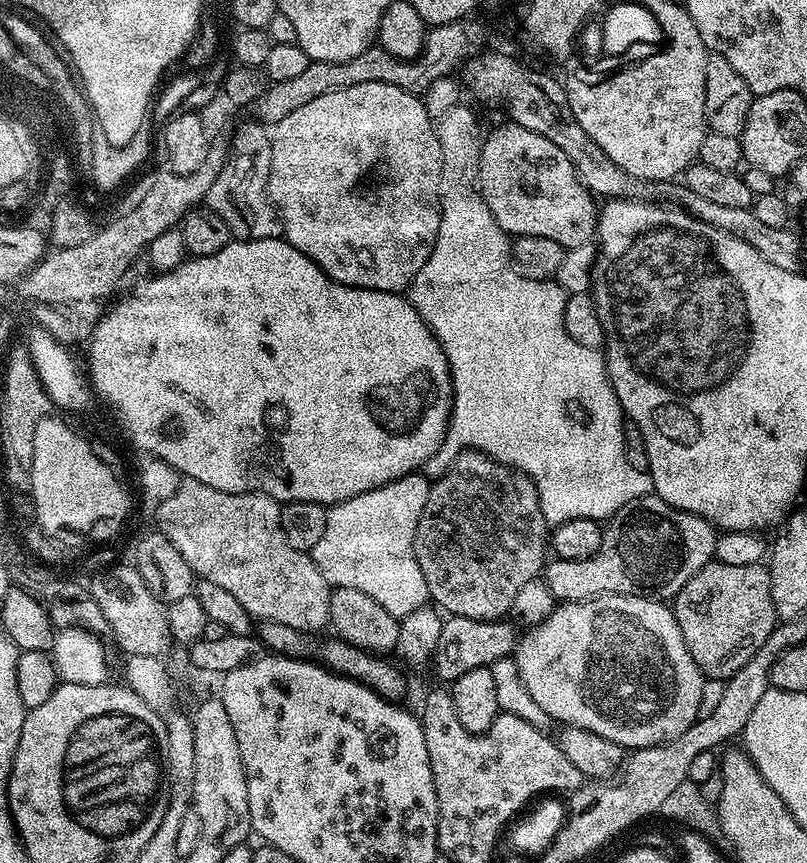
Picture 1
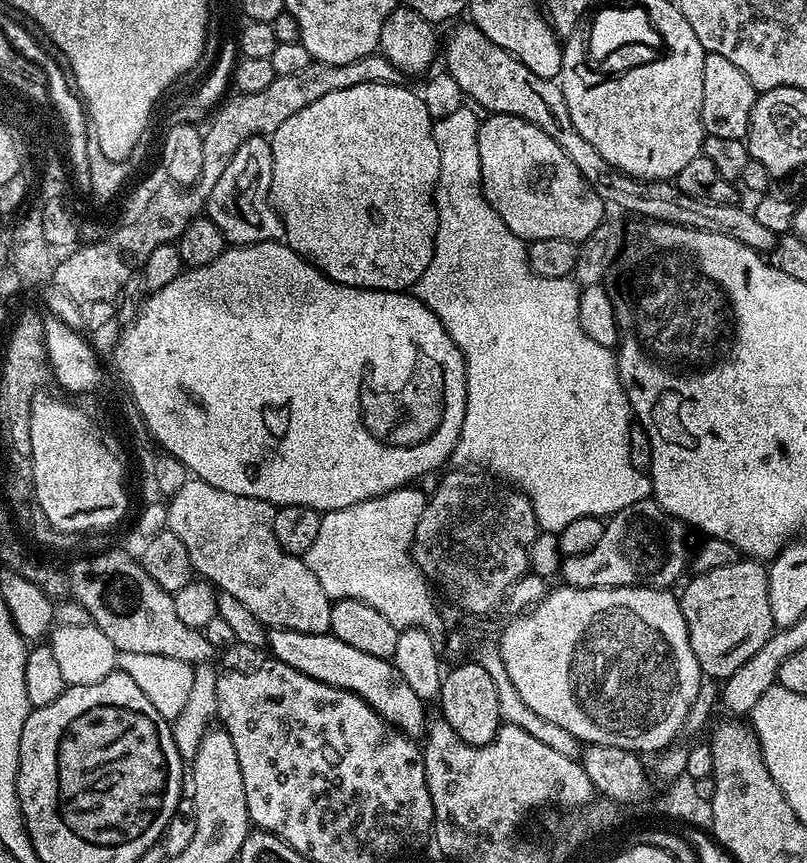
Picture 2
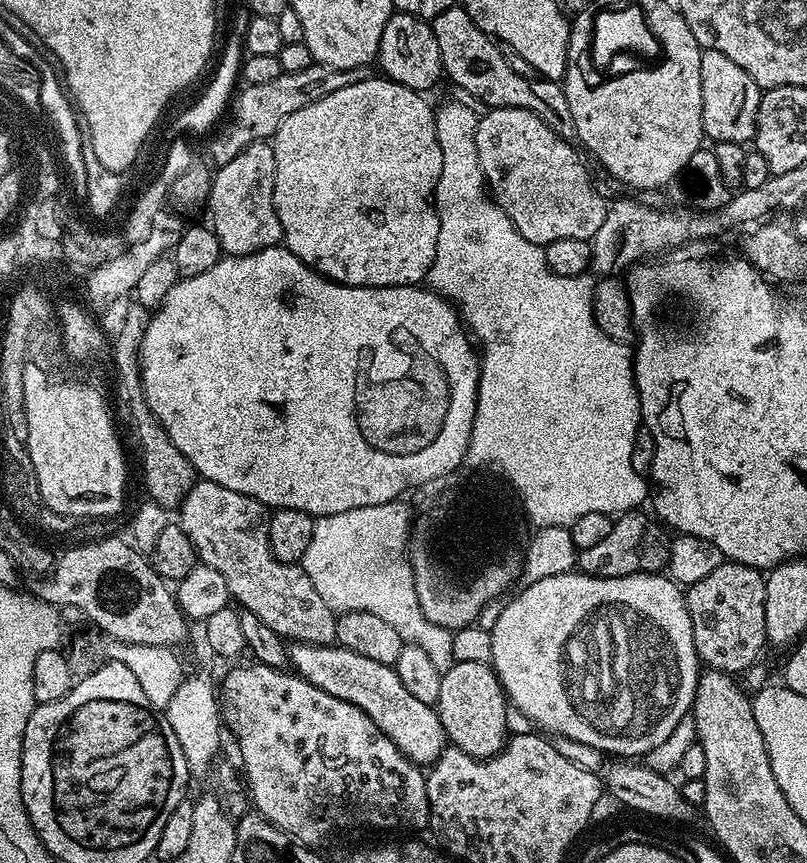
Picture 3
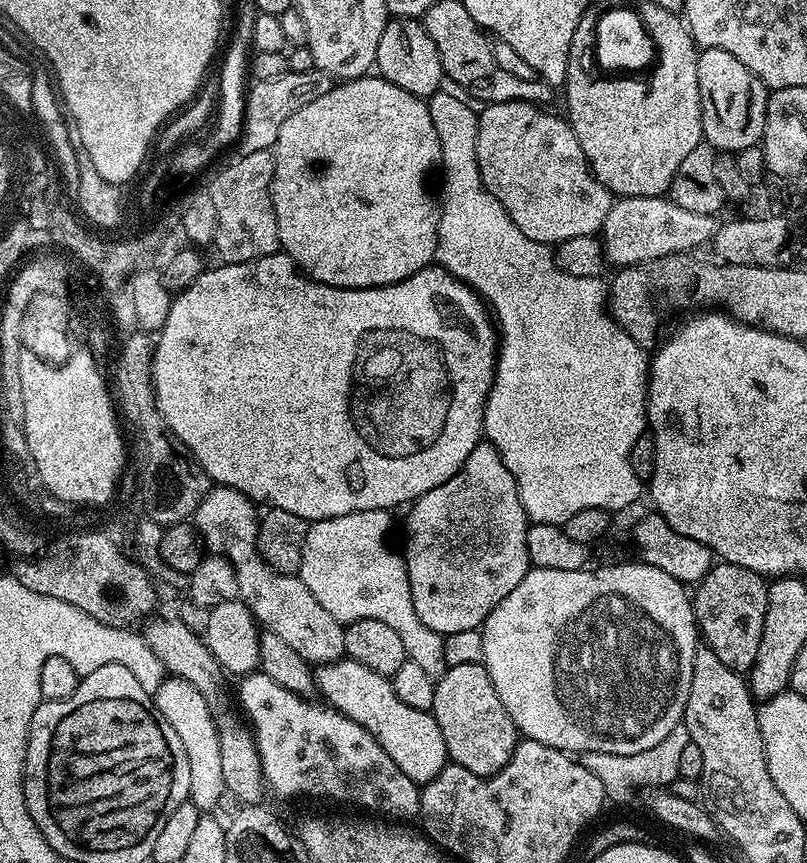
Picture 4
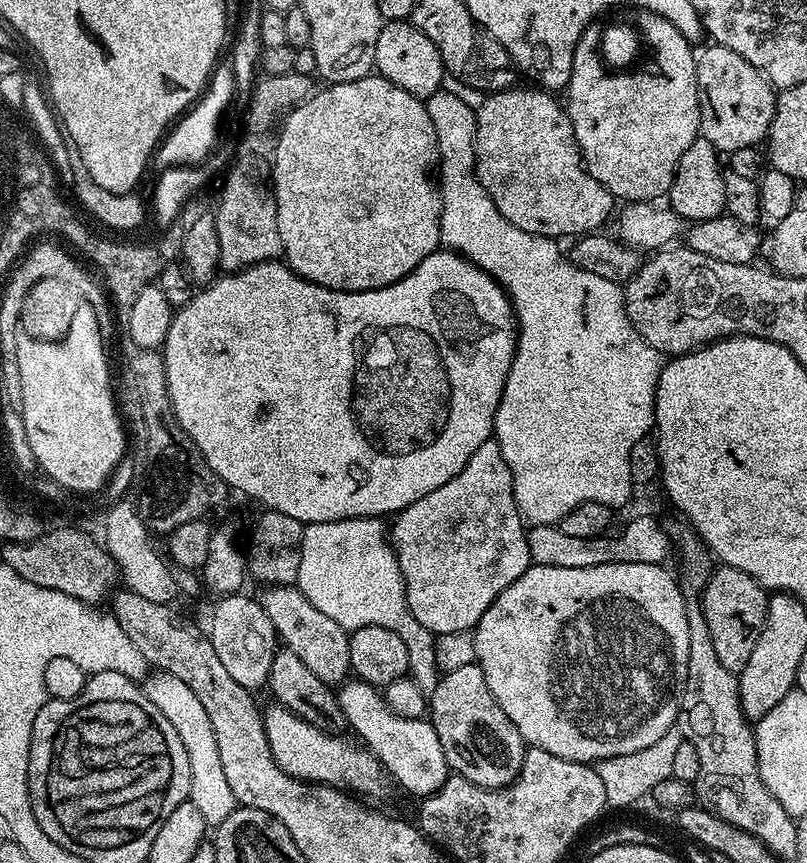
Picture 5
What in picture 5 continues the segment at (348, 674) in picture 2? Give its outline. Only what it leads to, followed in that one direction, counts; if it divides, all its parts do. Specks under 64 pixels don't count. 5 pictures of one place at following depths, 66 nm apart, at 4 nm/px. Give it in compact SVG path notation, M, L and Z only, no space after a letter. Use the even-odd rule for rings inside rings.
M355 678L339 685L336 701L340 703L347 725L361 736L359 739L368 751L378 753L381 764L388 769L389 777L395 783L397 780L410 795L415 798L429 796L448 781L448 759L442 750L442 742L438 742L431 719L402 718L394 714L377 685Z

